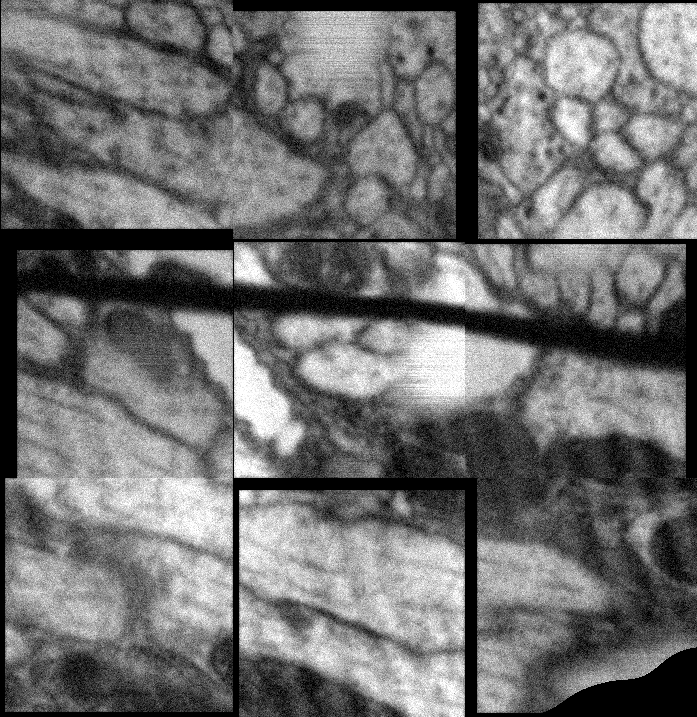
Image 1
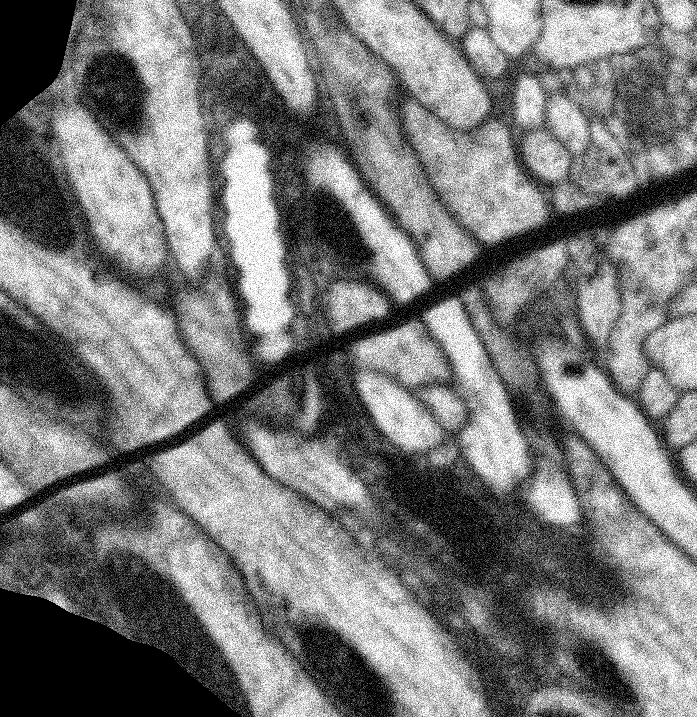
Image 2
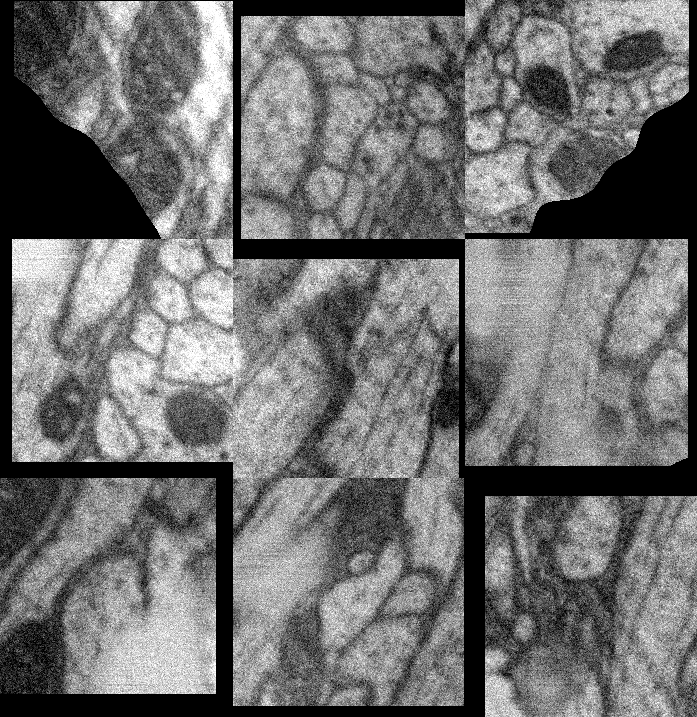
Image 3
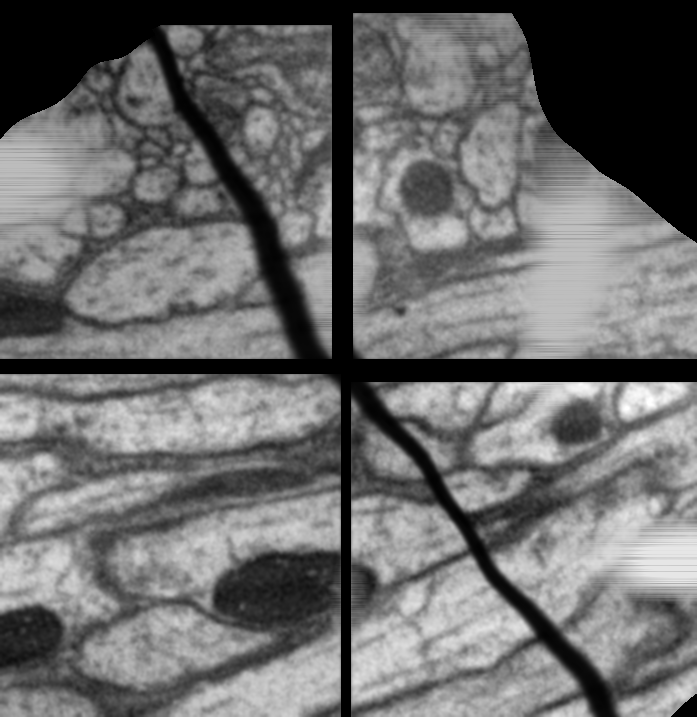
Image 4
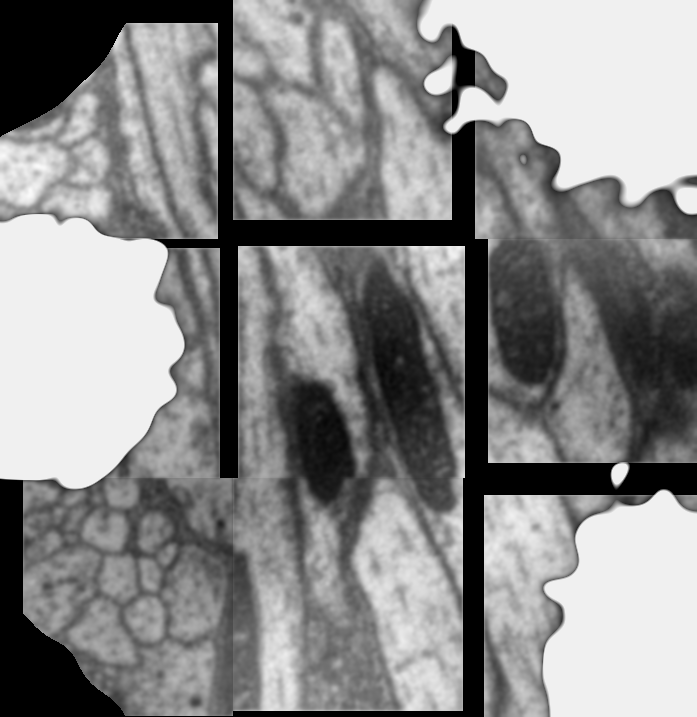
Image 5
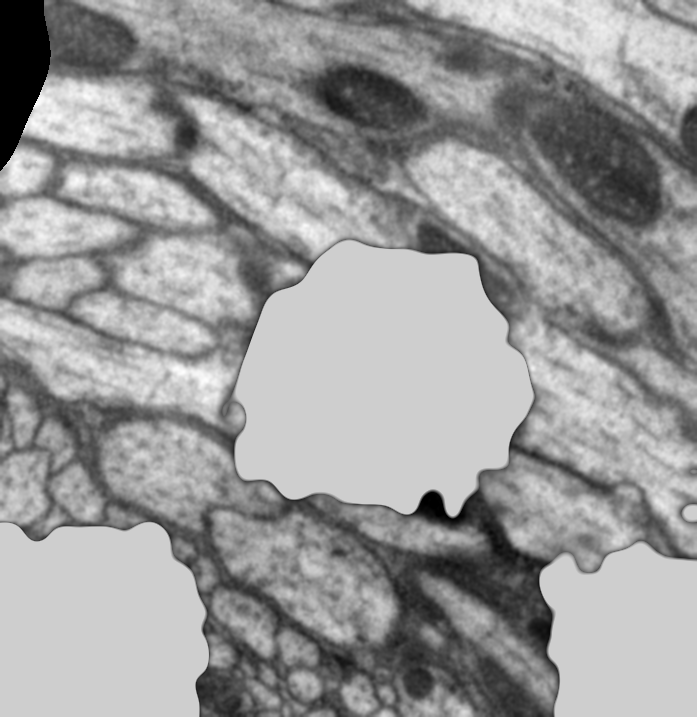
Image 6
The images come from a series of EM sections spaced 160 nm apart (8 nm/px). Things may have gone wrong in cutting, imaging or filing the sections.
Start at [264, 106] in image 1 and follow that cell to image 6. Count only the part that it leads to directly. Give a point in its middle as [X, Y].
[307, 686]

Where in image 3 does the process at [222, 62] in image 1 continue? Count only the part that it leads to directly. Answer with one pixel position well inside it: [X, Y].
[506, 17]

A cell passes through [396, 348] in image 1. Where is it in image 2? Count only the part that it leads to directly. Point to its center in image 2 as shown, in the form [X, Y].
[448, 409]

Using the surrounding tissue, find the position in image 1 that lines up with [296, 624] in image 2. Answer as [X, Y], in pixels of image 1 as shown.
[417, 629]

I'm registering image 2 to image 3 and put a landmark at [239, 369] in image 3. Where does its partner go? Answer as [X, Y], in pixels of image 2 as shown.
[94, 533]

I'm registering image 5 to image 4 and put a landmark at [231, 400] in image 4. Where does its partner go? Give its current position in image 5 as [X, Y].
[334, 424]

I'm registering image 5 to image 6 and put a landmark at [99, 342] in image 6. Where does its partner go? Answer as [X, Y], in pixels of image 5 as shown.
[172, 122]

